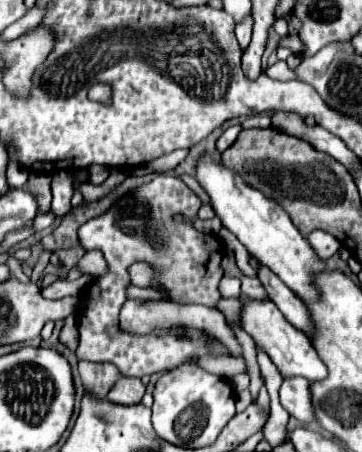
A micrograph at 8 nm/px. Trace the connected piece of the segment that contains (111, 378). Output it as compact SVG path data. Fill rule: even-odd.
M79 361L79 375L85 385L85 391L97 399L105 399L113 385L123 377L117 373L113 363L91 363Z

